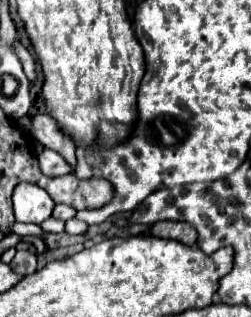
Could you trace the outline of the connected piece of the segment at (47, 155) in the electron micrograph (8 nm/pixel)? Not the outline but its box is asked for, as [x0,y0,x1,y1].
[40,150,70,176]

